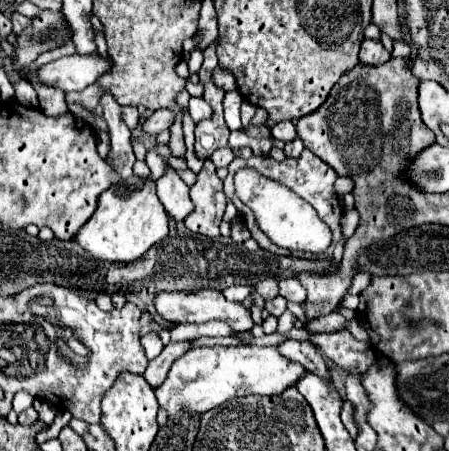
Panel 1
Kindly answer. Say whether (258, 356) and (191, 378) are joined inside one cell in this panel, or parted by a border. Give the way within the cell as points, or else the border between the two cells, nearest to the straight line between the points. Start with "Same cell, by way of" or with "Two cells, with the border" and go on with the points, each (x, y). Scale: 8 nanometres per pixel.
Same cell, by way of (207, 373), (196, 365)

